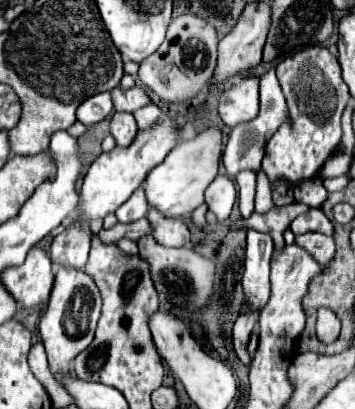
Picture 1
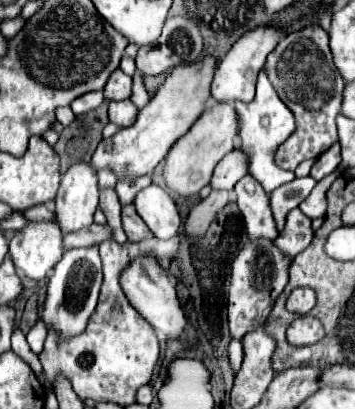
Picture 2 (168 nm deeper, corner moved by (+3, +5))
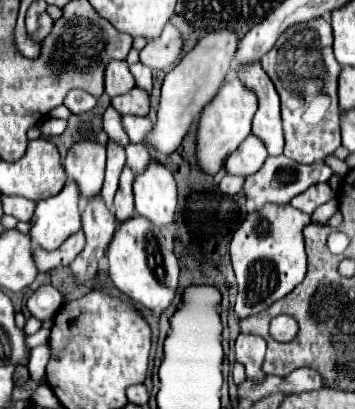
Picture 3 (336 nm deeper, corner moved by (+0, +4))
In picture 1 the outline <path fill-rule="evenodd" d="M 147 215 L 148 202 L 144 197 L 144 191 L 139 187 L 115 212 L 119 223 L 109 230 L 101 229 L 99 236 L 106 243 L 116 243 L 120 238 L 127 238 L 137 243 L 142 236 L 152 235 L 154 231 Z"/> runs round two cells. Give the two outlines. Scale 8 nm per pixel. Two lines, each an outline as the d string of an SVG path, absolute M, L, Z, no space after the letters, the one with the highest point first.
M142 188L135 190L133 195L125 201L117 211L115 216L120 224L133 223L140 218L147 217L148 215L148 202L144 197Z
M147 217L140 218L133 223L115 224L111 229L101 229L99 236L103 242L116 243L120 238L139 241L142 236L152 235L154 227L151 226Z

